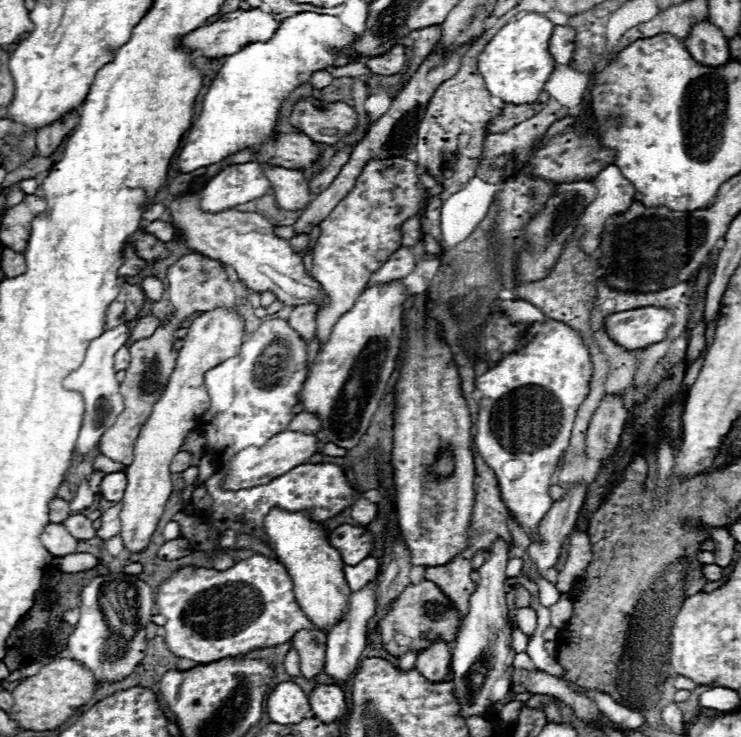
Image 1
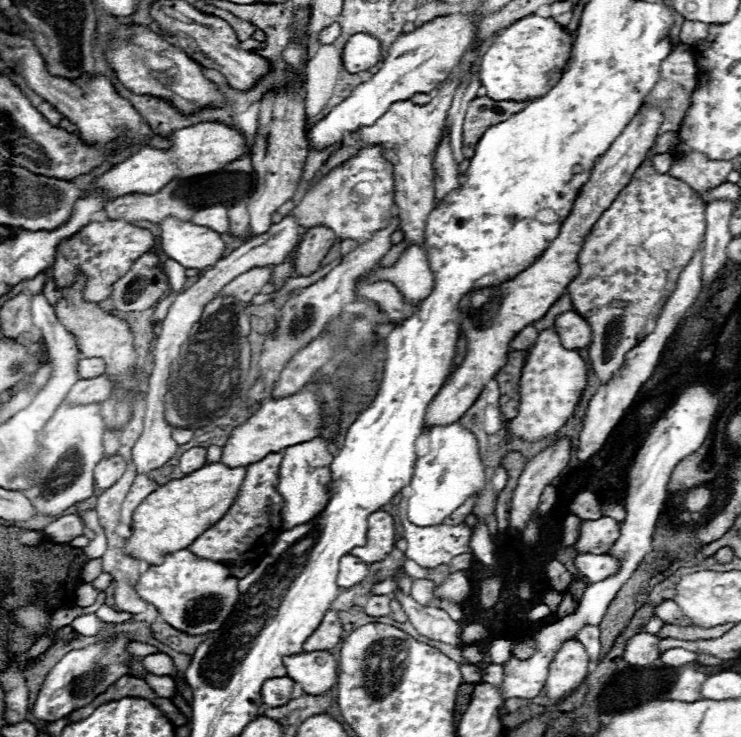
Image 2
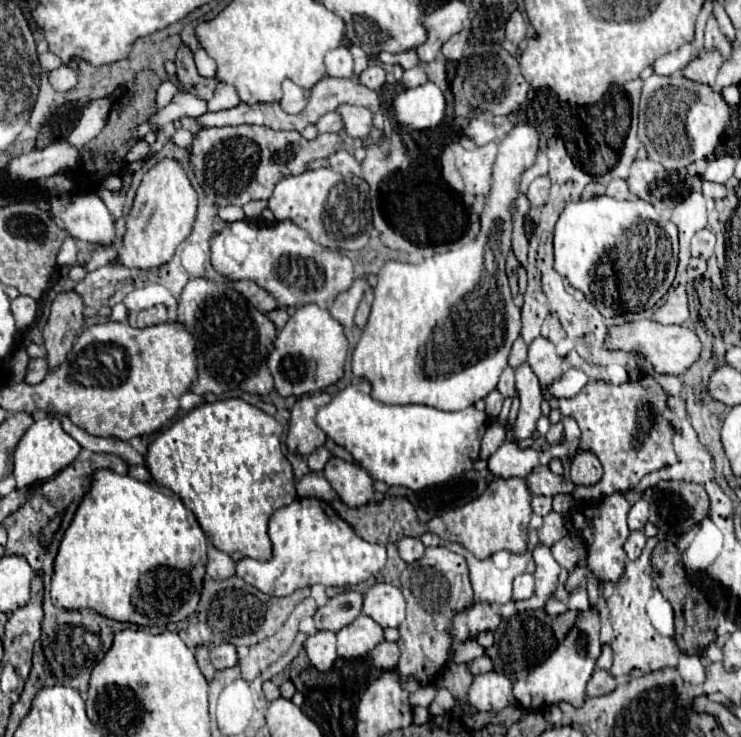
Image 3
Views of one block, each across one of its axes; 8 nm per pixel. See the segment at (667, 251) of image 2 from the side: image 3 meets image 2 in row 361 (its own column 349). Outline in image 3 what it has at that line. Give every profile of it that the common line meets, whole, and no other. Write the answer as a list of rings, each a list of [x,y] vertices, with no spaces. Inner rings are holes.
[[[344,590],[328,600],[326,606],[318,608],[314,614],[316,630],[340,632],[344,626],[352,624],[362,614],[362,594],[356,590]]]

